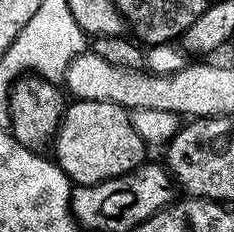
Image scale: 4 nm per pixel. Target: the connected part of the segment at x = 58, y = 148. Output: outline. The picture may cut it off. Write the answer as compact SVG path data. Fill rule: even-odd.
M78 99L70 102L52 147L55 162L62 173L74 184L83 187L126 175L147 159L147 142L136 131L132 114L111 101Z

